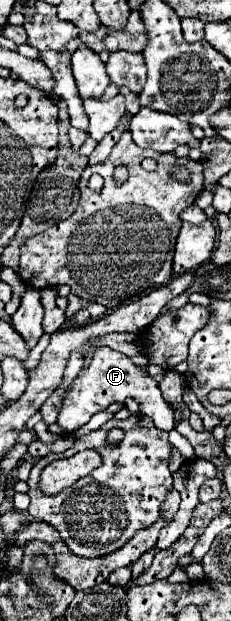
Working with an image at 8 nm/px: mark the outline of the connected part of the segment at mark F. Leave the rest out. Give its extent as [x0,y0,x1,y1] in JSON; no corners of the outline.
[56,347,174,433]

